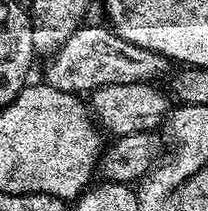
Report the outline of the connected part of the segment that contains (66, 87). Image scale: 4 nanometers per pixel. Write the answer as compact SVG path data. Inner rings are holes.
M85 24L74 32L58 48L56 53L47 59L48 67L44 70L43 81L62 92L87 95L98 88L110 84L134 84L135 82L152 82L163 79L169 73L169 59L156 50L147 50L127 42L120 35L112 33L107 25L91 26Z

